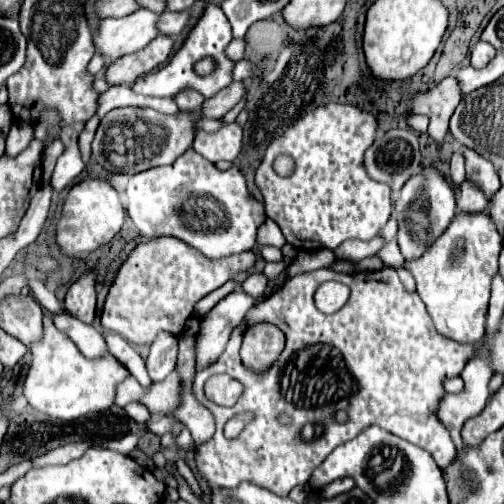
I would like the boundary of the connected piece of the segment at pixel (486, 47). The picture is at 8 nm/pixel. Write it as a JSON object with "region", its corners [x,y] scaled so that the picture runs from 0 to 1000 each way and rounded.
{"region":[[[946,83],[935,99],[935,131],[938,135],[962,135],[978,111],[982,111],[982,95],[974,87]]]}

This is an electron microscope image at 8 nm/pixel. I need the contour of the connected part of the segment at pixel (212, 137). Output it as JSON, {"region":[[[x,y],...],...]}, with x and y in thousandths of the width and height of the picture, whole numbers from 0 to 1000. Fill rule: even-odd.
{"region":[[[450,246],[431,262],[391,262],[379,294],[407,317],[431,325],[435,317],[466,317],[480,284],[480,252],[474,246]]]}

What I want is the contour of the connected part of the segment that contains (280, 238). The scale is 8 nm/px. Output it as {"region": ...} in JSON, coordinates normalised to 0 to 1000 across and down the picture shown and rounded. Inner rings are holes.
{"region":[[[530,433],[522,440],[522,448],[514,452],[510,488],[550,488],[550,492],[562,492],[565,488],[565,468],[562,468],[558,452],[542,437]]]}

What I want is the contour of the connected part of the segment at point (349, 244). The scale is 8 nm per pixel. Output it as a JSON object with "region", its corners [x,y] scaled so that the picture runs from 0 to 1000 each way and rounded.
{"region":[[[744,468],[744,472],[732,476],[732,480],[688,476],[688,480],[673,484],[673,492],[665,492],[661,504],[673,508],[673,512],[692,512],[692,516],[700,516],[700,520],[712,520],[712,516],[720,516],[720,512],[728,512],[728,508],[748,504],[760,484],[764,484],[764,480],[756,476],[756,468]]]}

